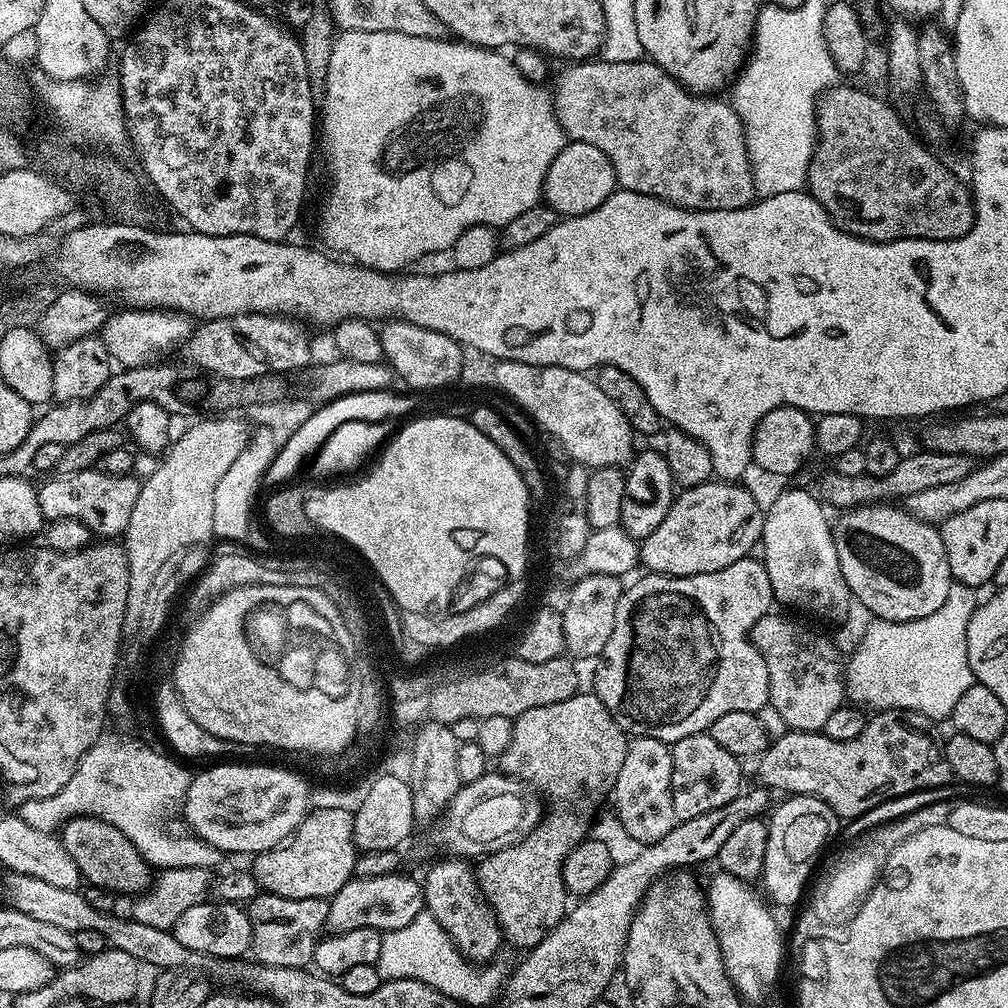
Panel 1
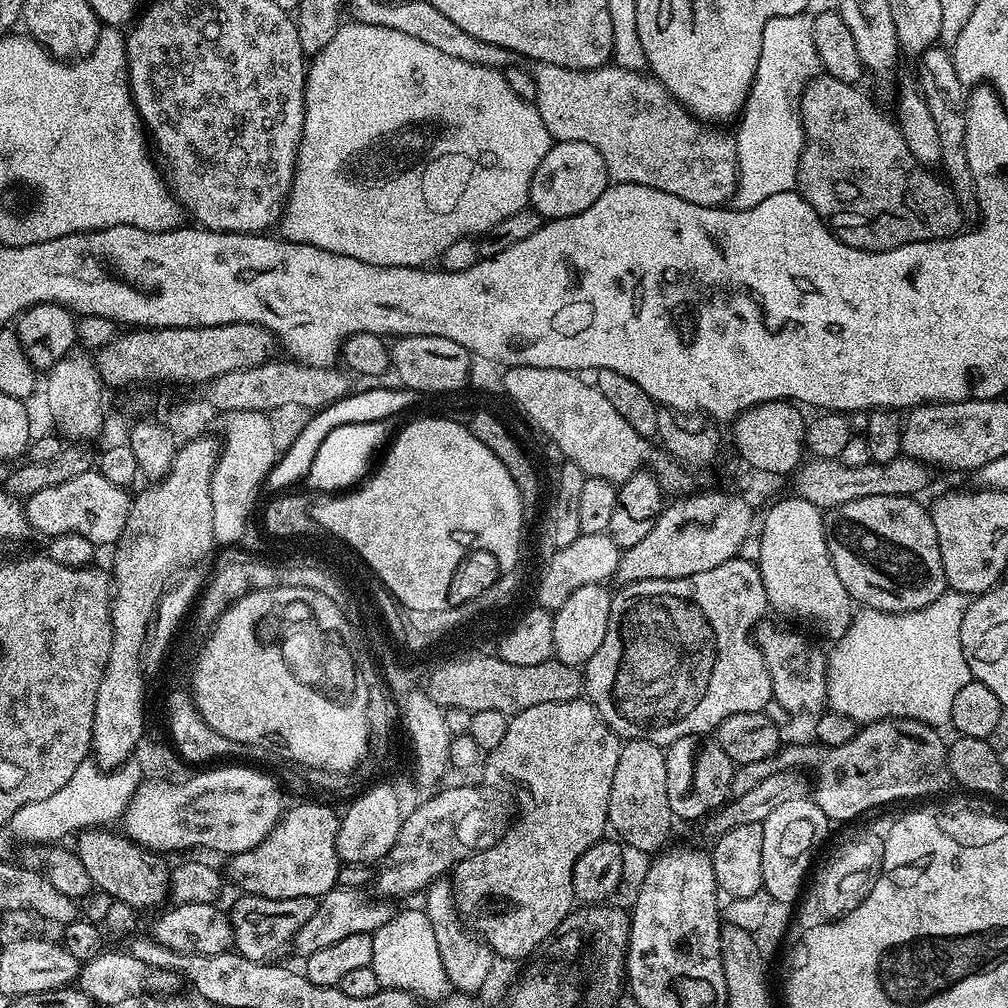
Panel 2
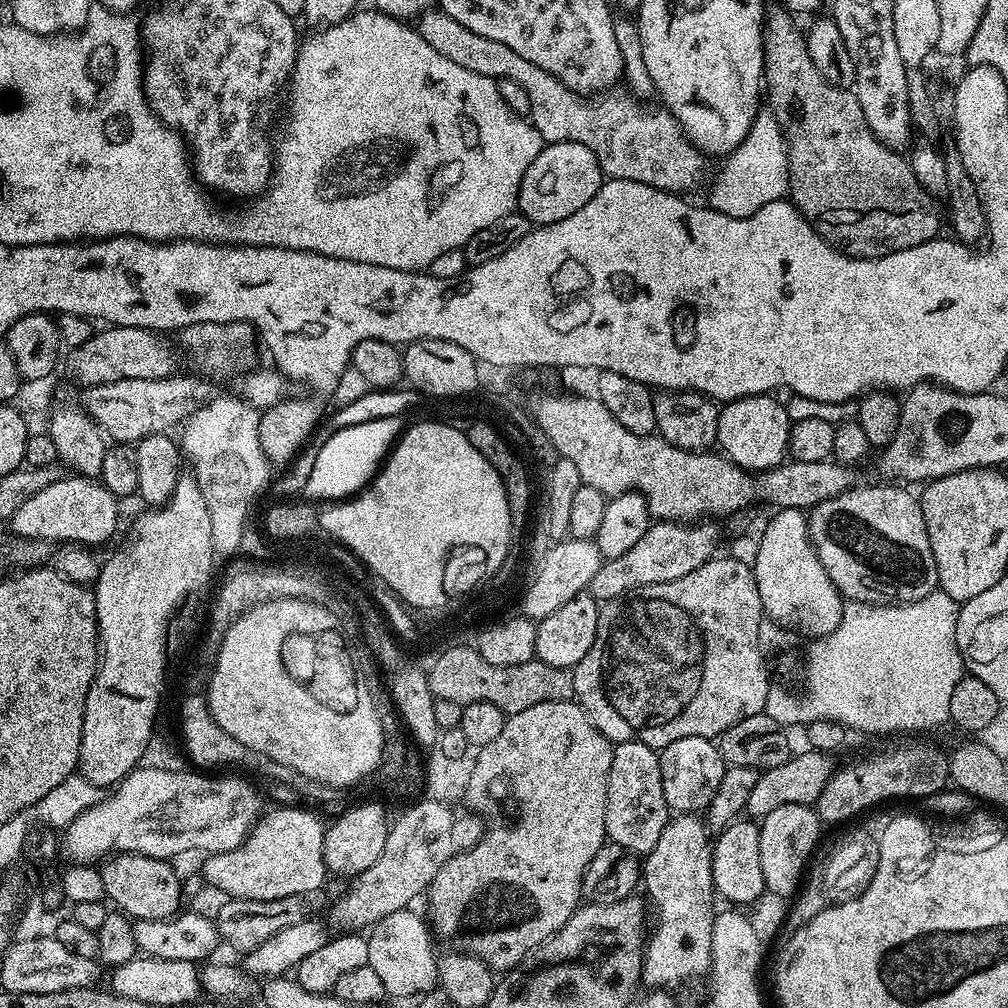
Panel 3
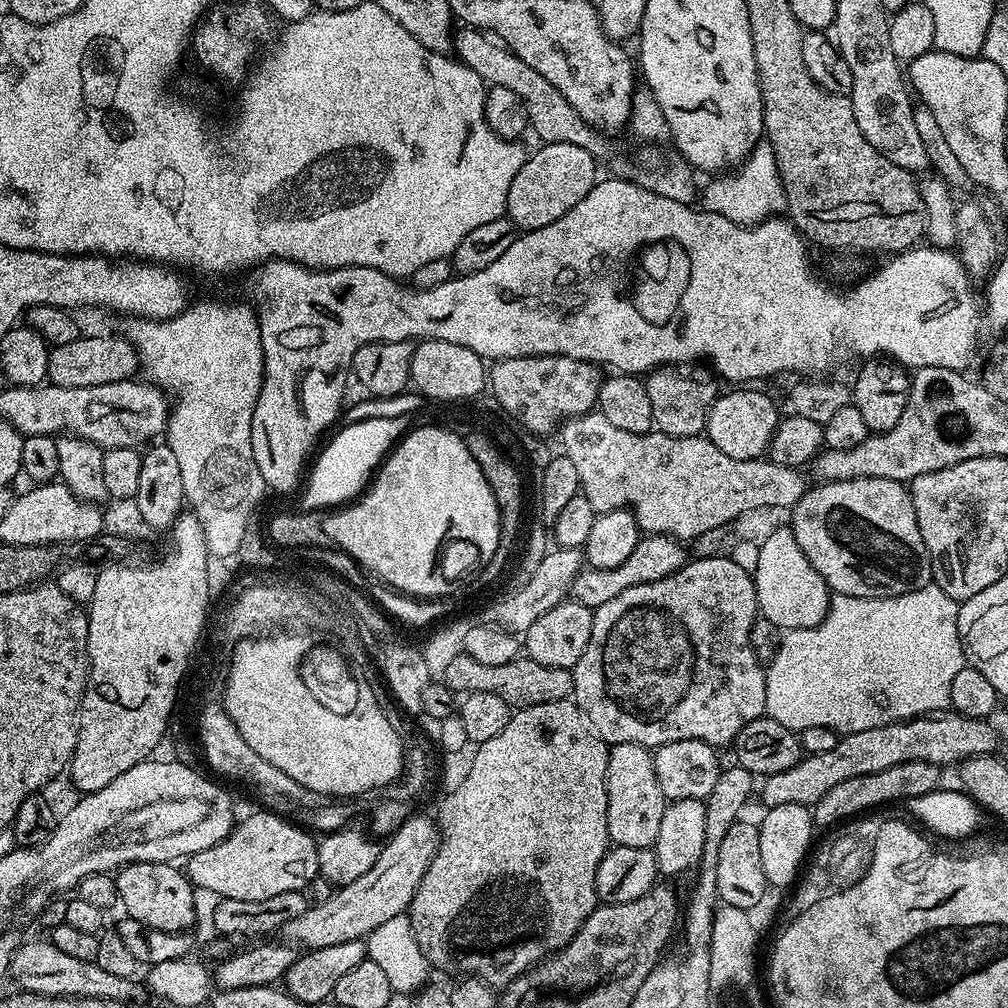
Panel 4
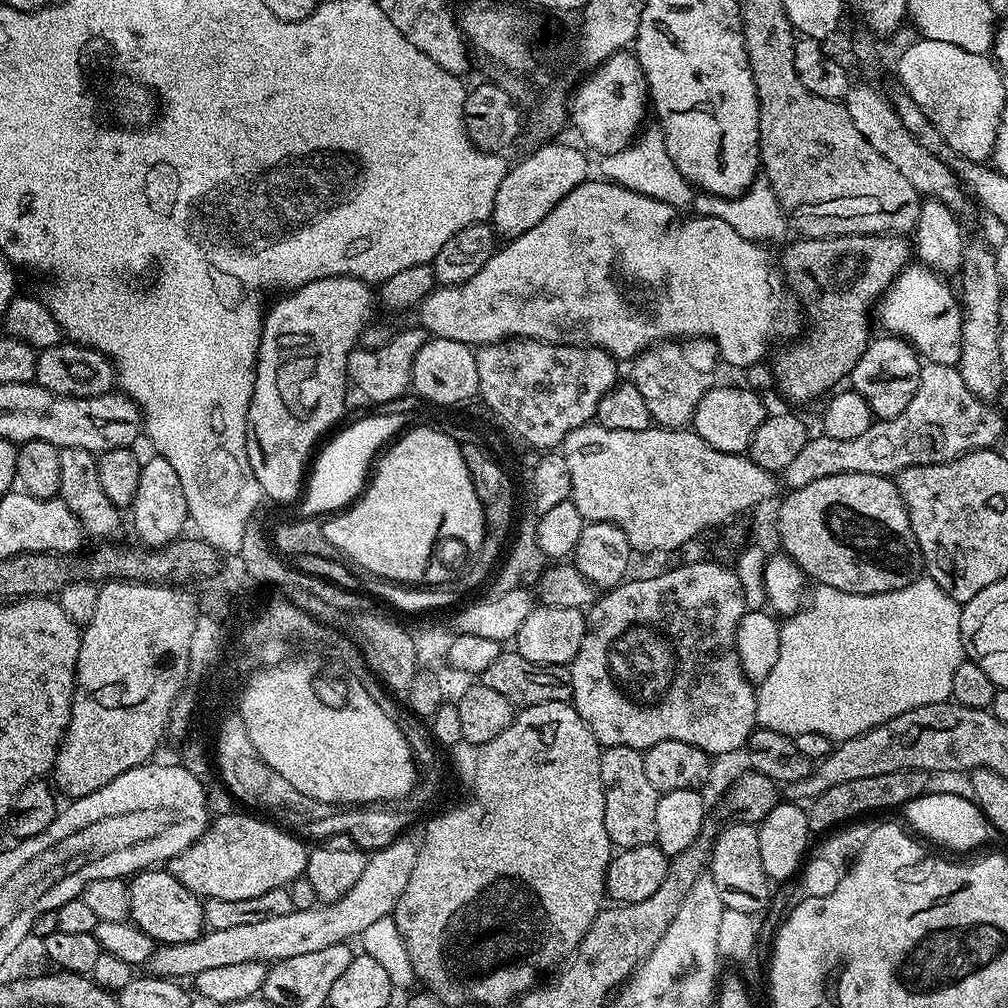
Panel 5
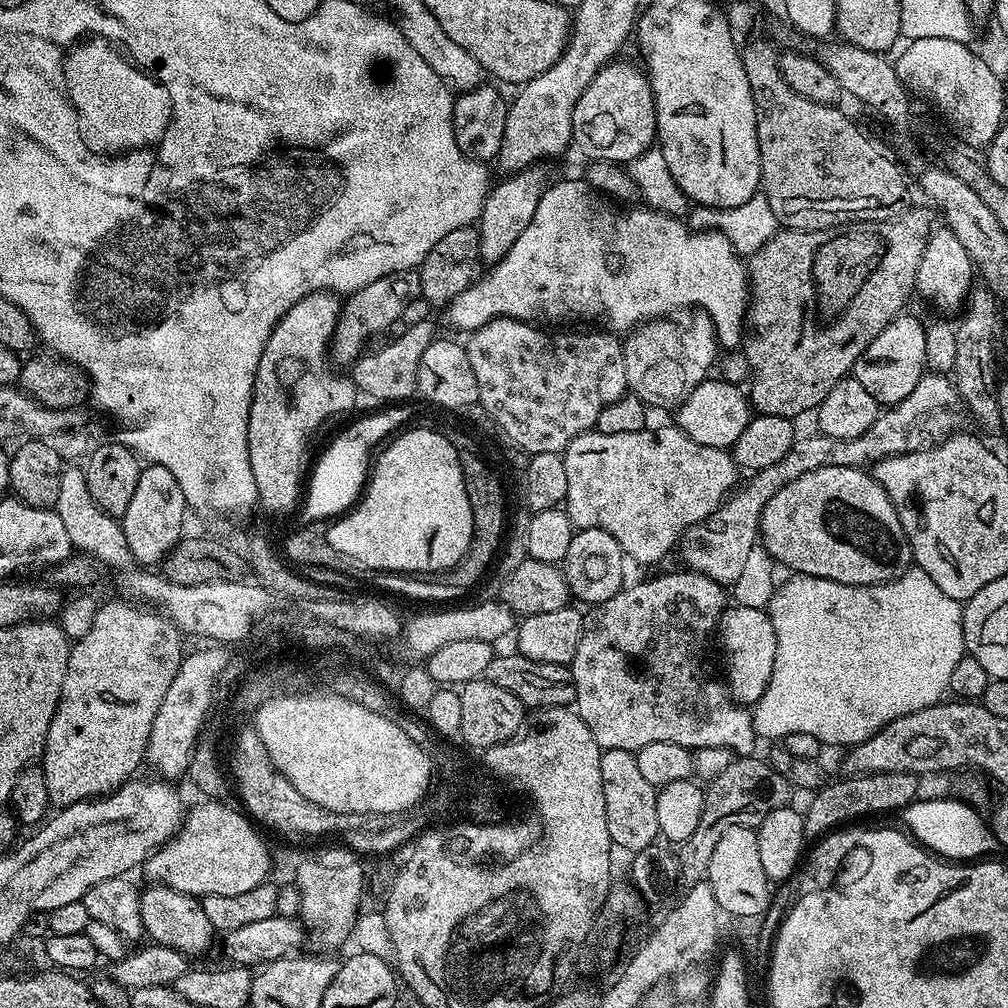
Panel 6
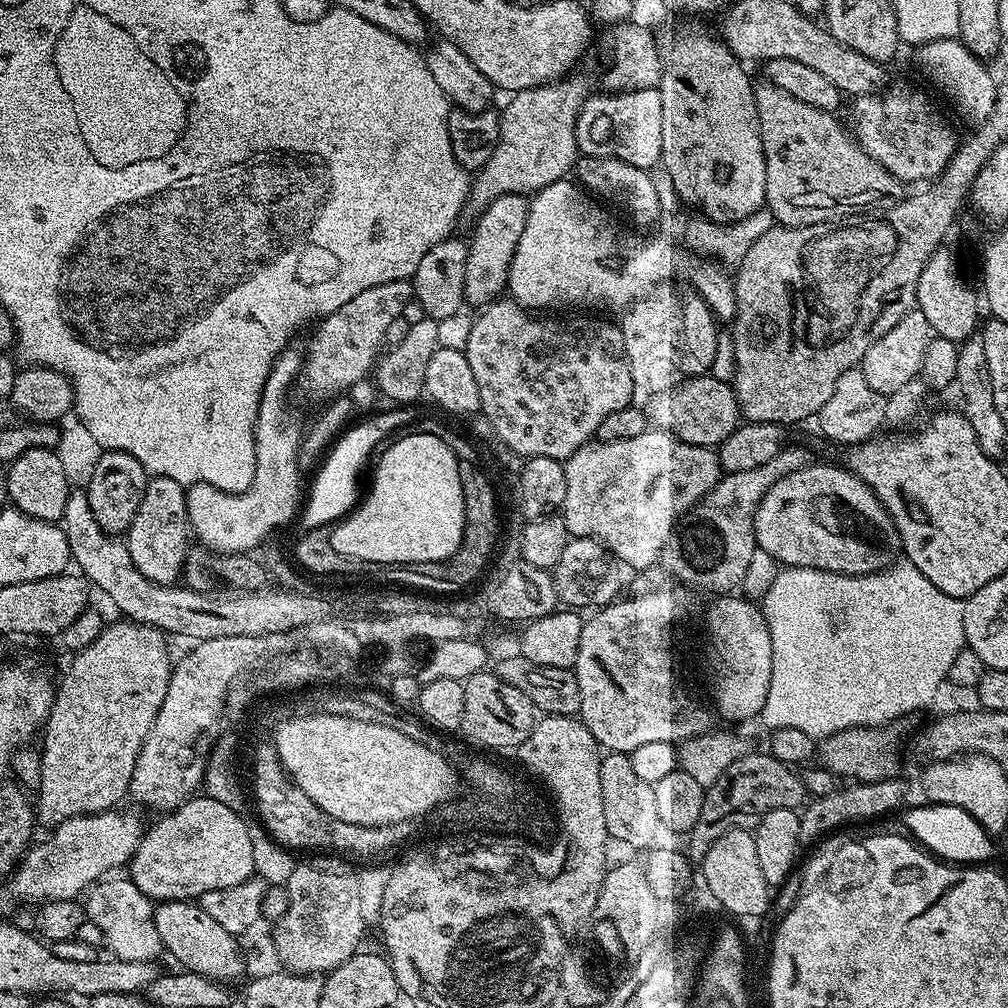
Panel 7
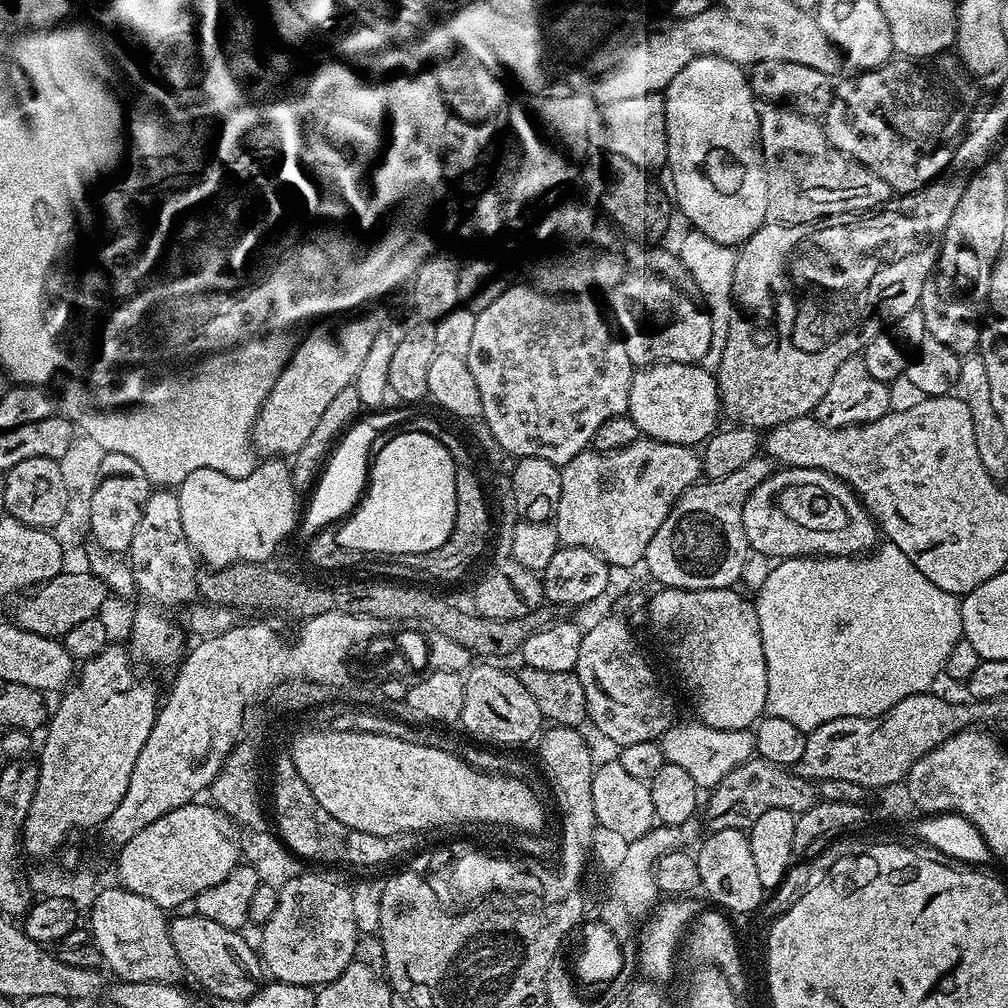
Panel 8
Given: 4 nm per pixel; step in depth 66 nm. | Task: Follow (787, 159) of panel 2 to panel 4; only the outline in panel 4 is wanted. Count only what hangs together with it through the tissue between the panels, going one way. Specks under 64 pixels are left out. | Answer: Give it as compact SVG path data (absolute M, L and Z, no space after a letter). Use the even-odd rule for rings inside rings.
M767 142L757 144L755 150L737 167L709 180L712 181L705 188L703 185L699 189L699 207L705 212L722 214L722 218L730 218L730 222L735 224L760 224L763 220L779 217L788 207L774 150Z

